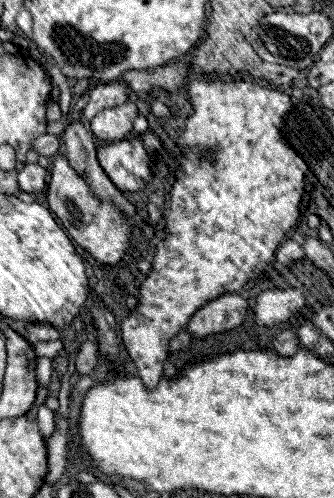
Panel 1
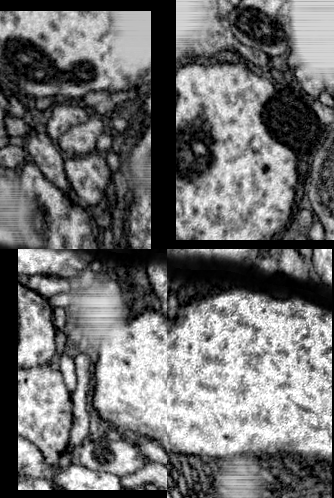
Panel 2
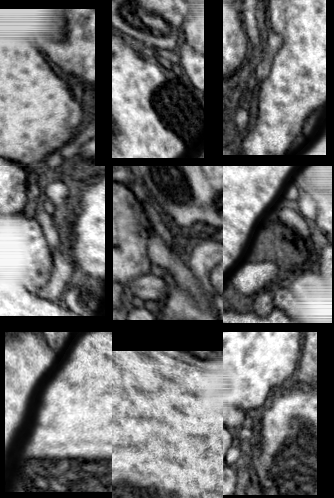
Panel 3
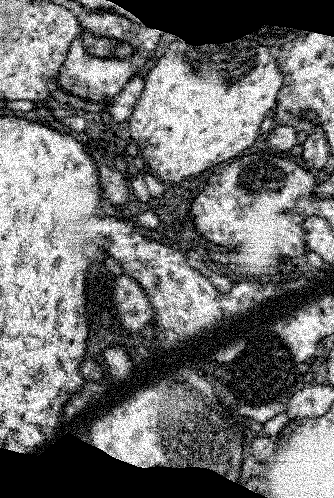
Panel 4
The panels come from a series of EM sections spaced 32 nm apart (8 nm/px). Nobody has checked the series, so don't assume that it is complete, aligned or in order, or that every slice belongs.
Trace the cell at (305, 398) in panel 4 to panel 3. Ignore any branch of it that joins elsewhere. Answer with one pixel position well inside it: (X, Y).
(196, 65)

